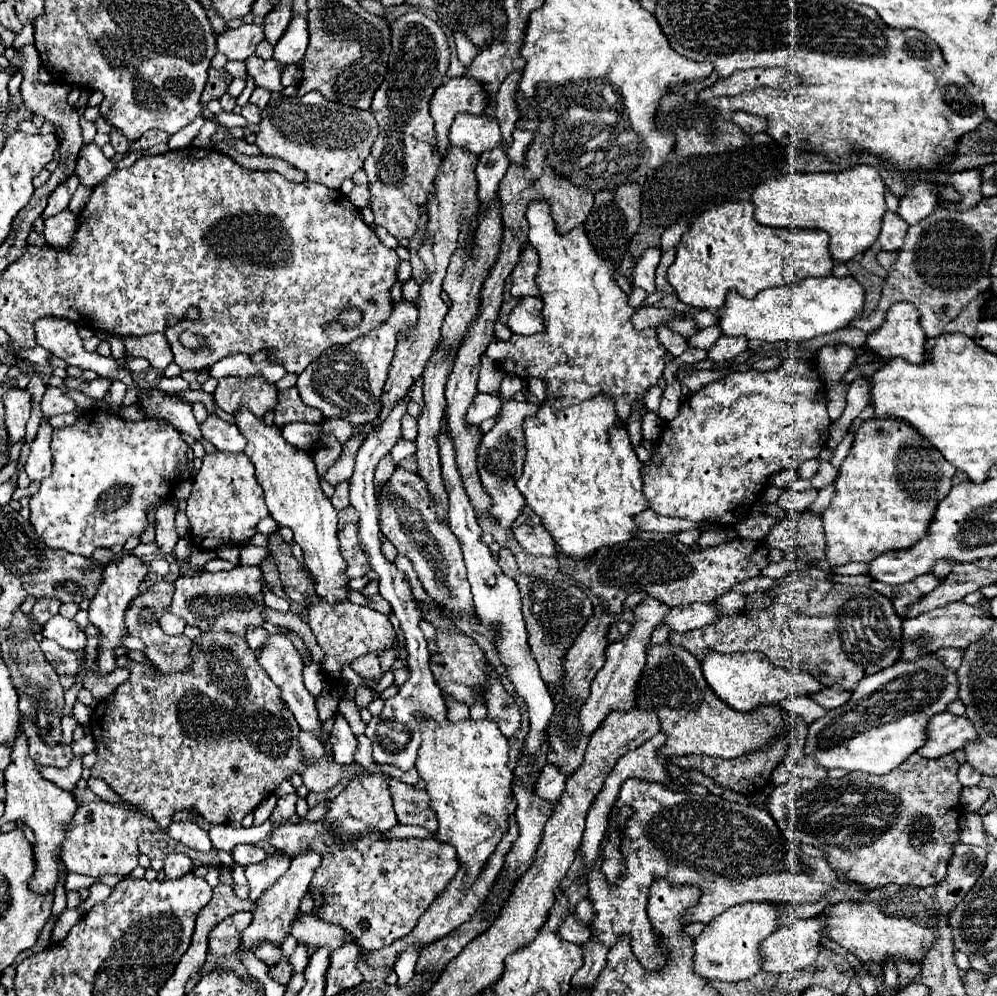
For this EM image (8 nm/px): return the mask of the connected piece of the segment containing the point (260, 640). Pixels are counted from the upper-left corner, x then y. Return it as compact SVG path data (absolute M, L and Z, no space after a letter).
M255 626L247 627L246 633L246 642L258 657L258 650L266 644L269 633L264 628Z

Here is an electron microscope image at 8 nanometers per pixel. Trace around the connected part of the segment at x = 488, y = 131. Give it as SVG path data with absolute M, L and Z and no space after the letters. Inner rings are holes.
M458 114L450 126L448 138L452 146L460 146L476 156L496 148L502 140L496 120L488 120L484 116L472 116L472 114Z

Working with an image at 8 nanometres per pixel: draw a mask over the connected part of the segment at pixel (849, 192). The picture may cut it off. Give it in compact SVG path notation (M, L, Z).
M858 164L844 172L820 172L820 174L782 174L776 178L768 178L758 184L752 192L752 200L756 204L754 218L772 228L818 228L826 230L830 236L830 254L834 260L848 262L856 254L866 252L878 238L882 226L882 214L886 212L884 204L886 184L878 172L878 168L868 164Z

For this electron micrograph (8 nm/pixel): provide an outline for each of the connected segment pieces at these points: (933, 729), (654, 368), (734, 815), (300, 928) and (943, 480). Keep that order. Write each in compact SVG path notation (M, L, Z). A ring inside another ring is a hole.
M950 712L934 714L928 720L926 742L918 754L924 758L940 758L958 748L964 748L966 742L976 738L976 730L966 716L954 716Z
M532 200L526 210L526 220L530 224L528 242L538 250L540 268L536 274L540 298L544 302L542 334L523 336L513 334L508 342L492 340L486 356L500 364L500 368L508 374L516 374L520 378L542 378L546 380L548 396L556 396L556 408L580 404L584 400L594 398L598 392L608 392L616 400L616 412L622 422L628 420L632 406L644 398L646 390L658 382L664 370L664 352L666 348L658 342L654 330L640 333L634 330L630 316L632 308L628 306L628 296L616 284L614 264L606 260L590 242L584 226L576 226L568 234L558 234L556 222L550 212L550 204L546 200Z
M628 778L622 782L614 810L610 812L610 824L608 824L606 836L600 844L600 856L588 872L590 900L592 900L592 908L594 908L590 930L600 940L600 944L608 950L614 948L616 940L620 940L622 936L630 938L630 946L632 946L634 956L648 970L660 970L670 960L668 950L664 950L666 946L664 946L662 938L654 932L654 926L652 926L648 912L646 912L648 890L656 878L664 878L672 886L700 888L700 892L702 892L700 900L696 902L696 906L690 906L688 912L684 914L686 924L692 924L692 922L708 924L724 910L744 904L744 902L804 904L804 902L816 902L816 900L820 900L820 896L824 896L830 900L830 904L836 904L836 902L844 902L844 900L862 900L864 898L864 890L852 886L846 880L840 880L836 876L836 872L832 872L832 868L828 866L826 858L810 858L800 850L798 844L786 840L780 834L774 818L768 814L766 808L730 802L730 800L716 796L716 794L700 796L700 794L690 794L690 792L672 792L670 788L666 788L660 782L646 782L642 778ZM624 806L632 808L632 816L628 818L628 822L622 828L618 828L618 822L616 822L618 812ZM614 828L620 832L620 840L622 840L618 850L622 854L624 870L620 872L618 882L610 884L600 868L604 862L604 854L602 854L604 846L608 844L608 838Z
M314 912L296 916L294 924L290 926L290 934L298 942L306 942L310 948L310 954L316 950L316 946L328 946L330 950L336 950L344 942L354 942L354 938L344 928L324 922Z
M868 420L856 430L850 454L838 468L836 494L824 510L826 558L830 566L872 562L882 552L902 550L924 536L936 502L952 488L956 468L912 426L896 420Z

